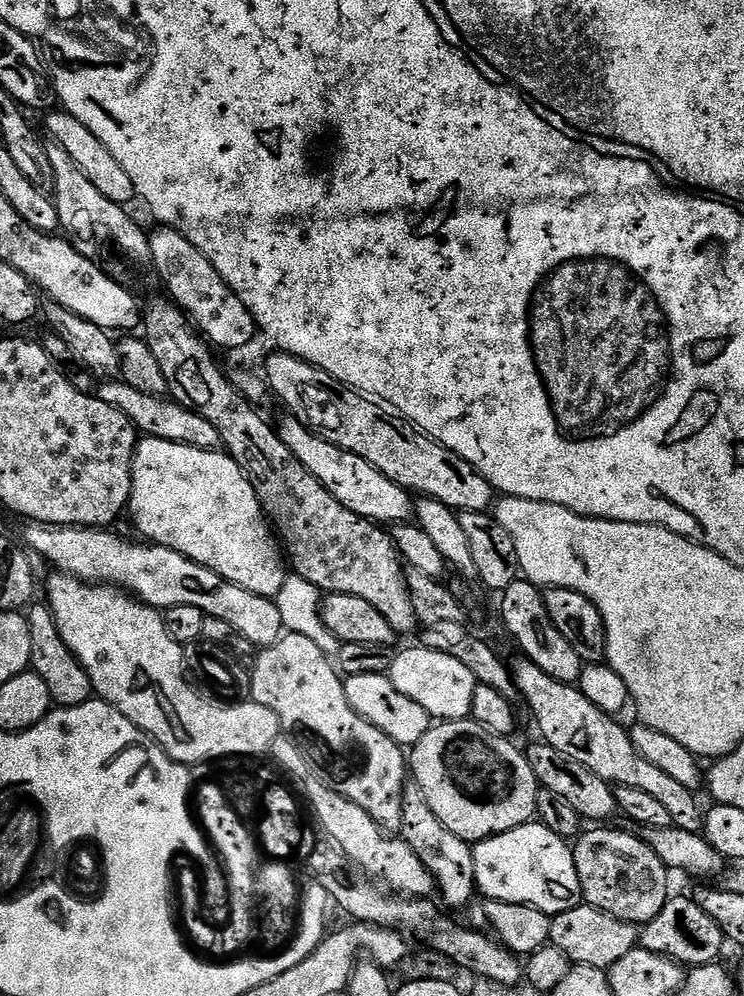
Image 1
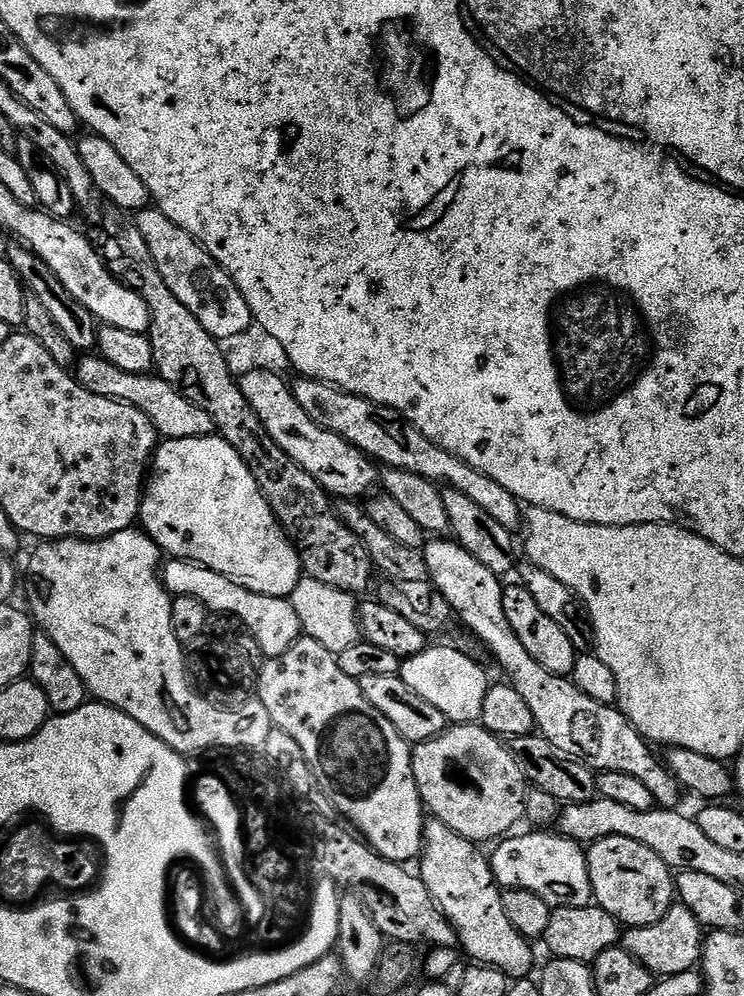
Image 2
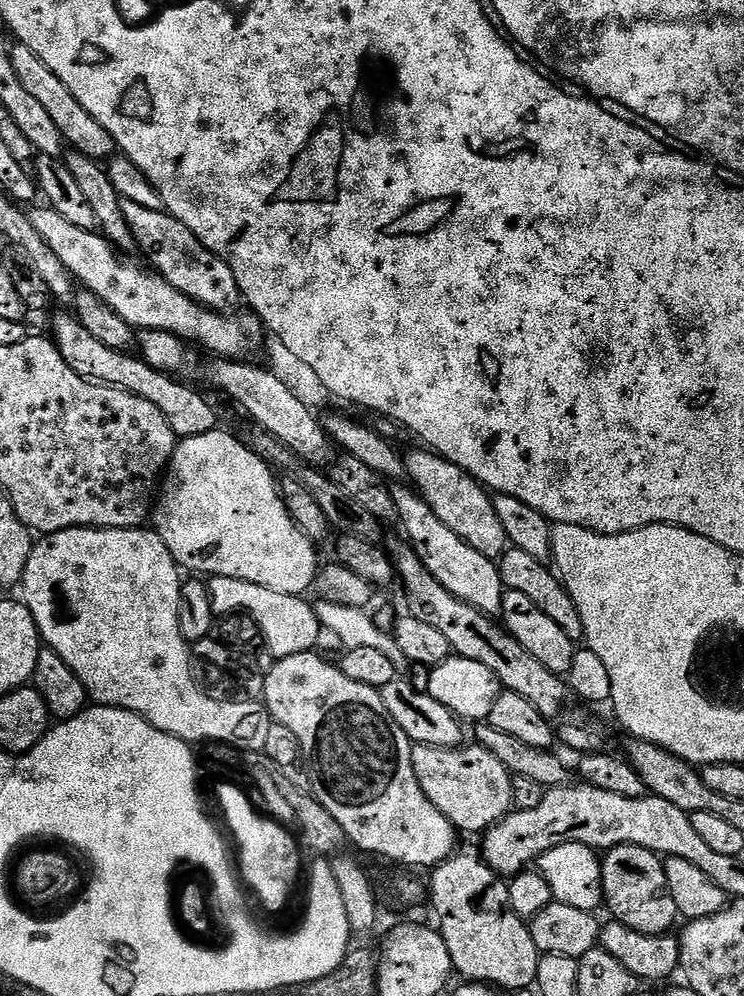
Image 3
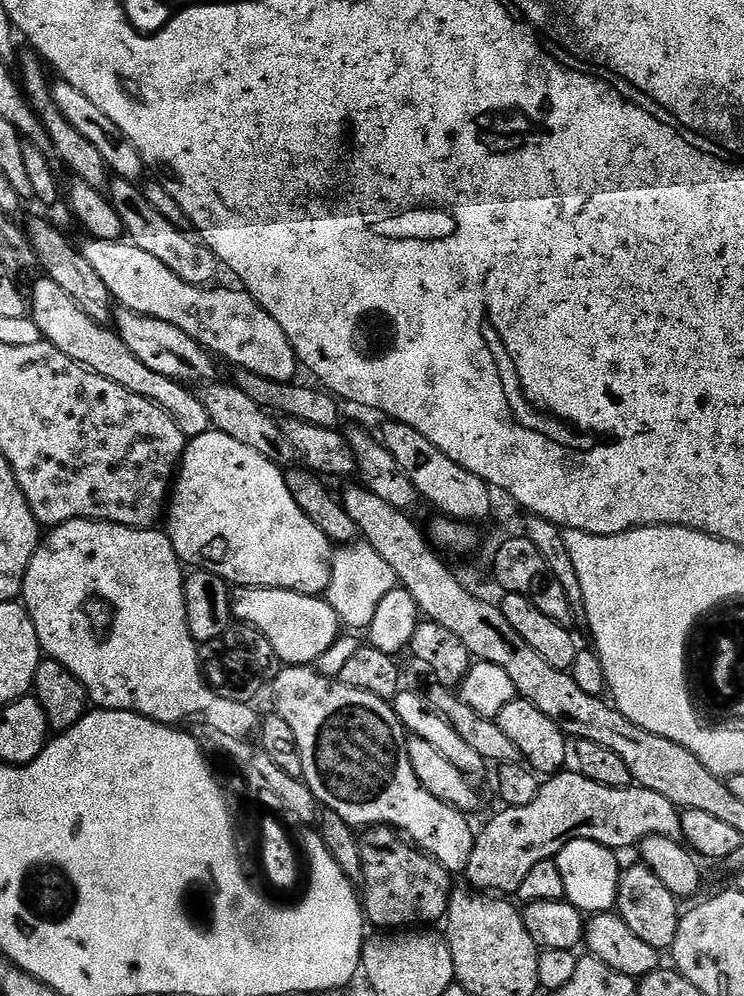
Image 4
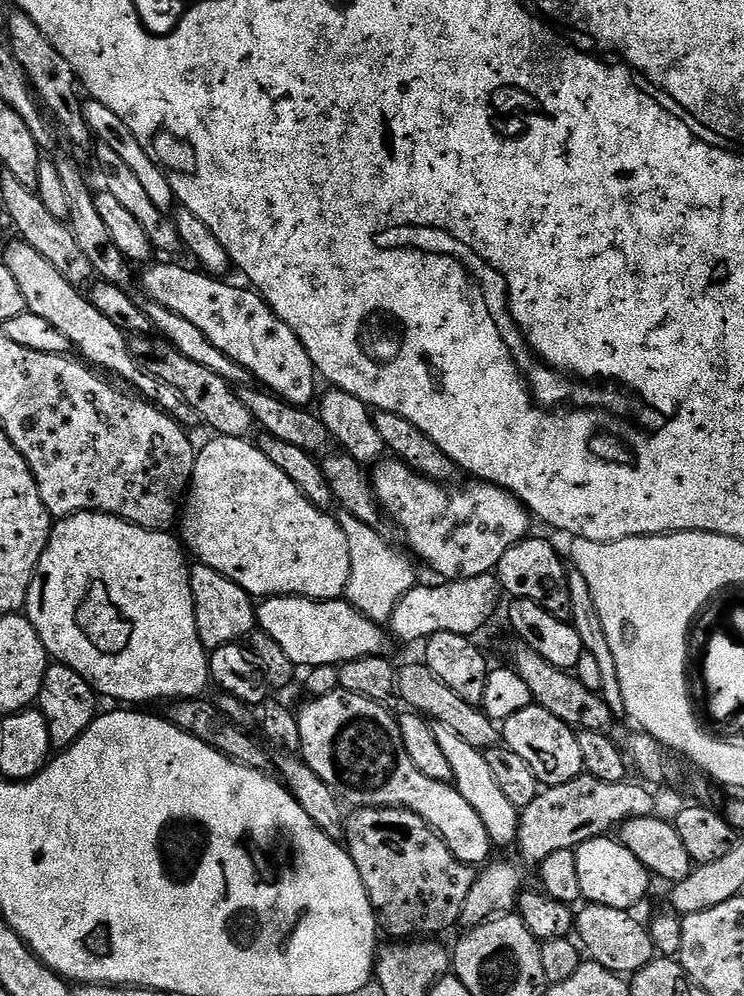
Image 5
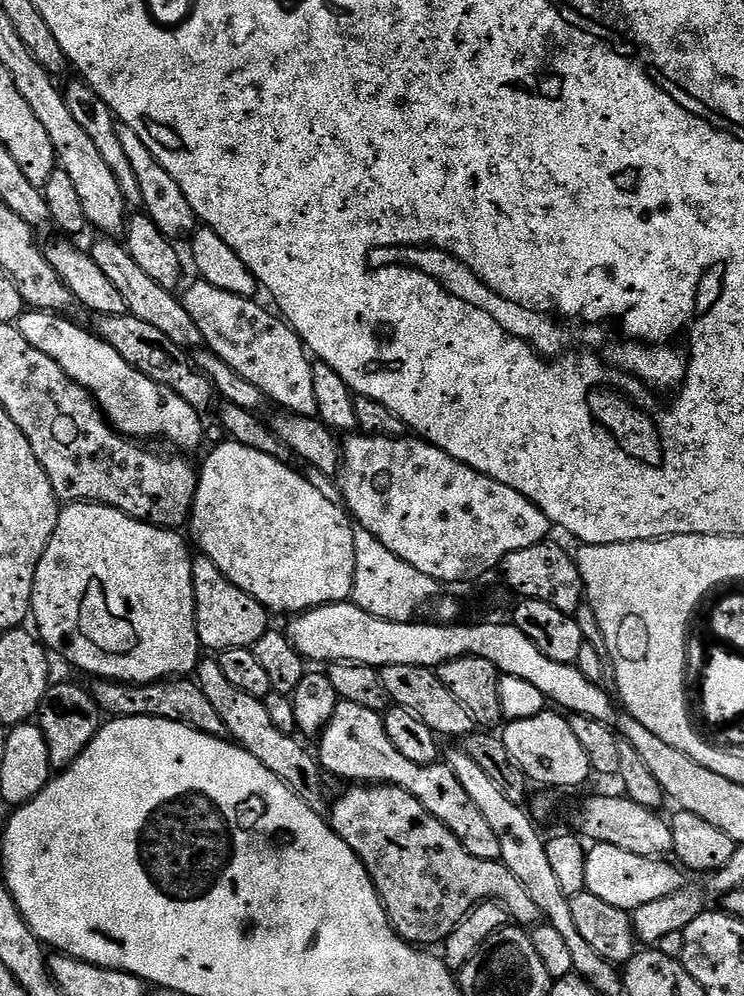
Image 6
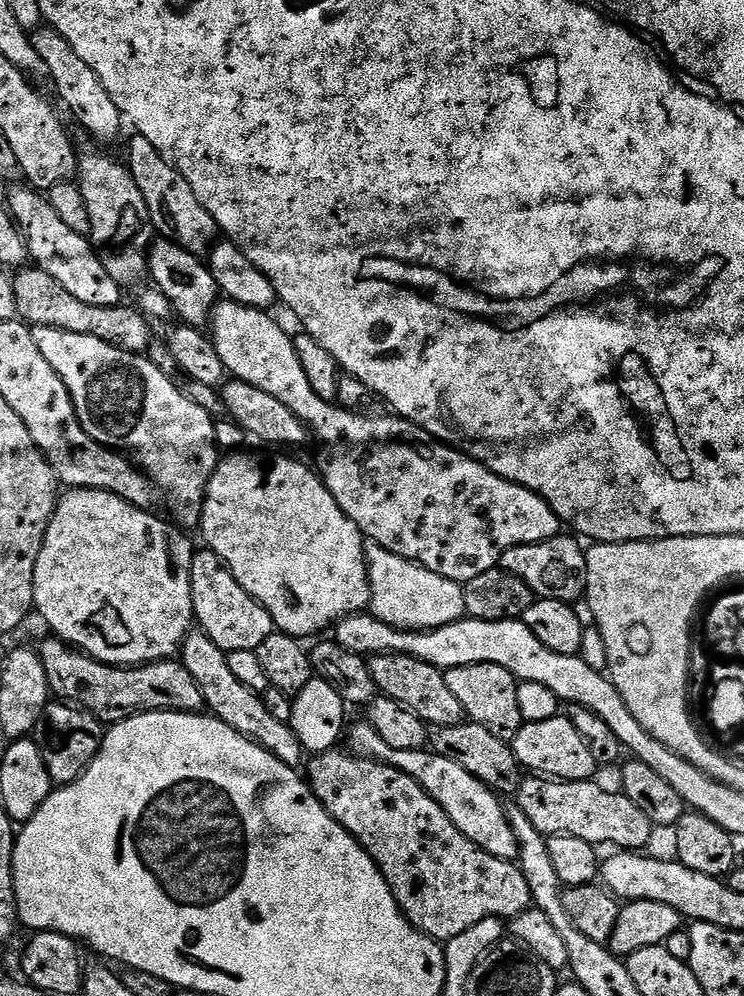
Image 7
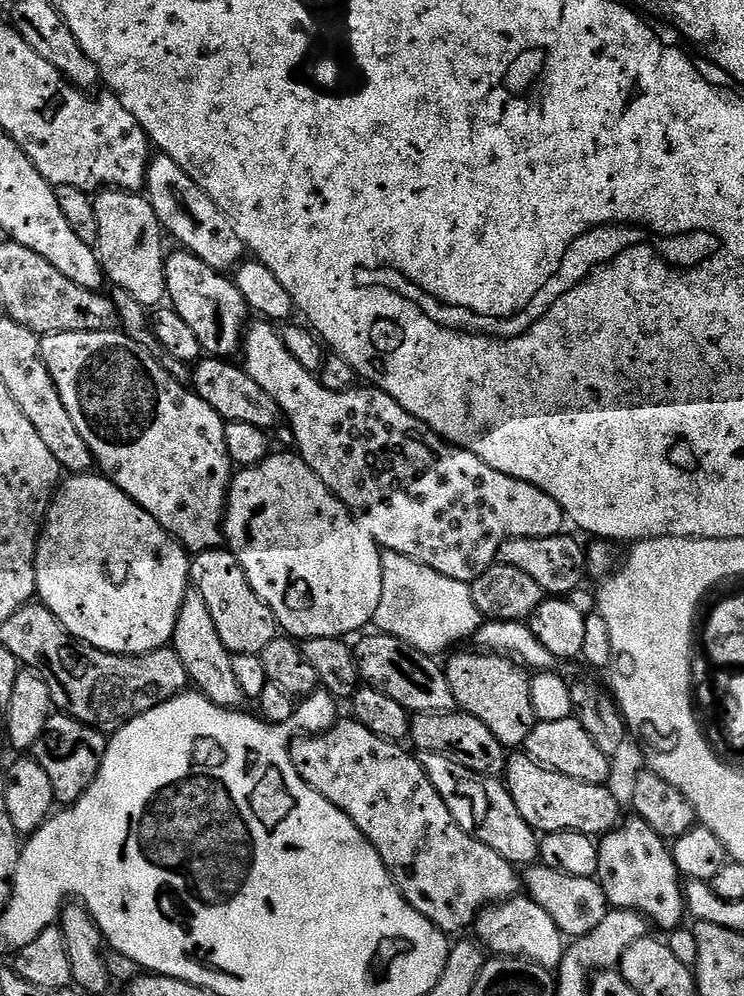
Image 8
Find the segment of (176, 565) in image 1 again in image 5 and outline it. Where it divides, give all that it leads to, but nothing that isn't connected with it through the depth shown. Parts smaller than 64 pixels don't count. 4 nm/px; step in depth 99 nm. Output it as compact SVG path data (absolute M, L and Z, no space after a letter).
M270 596L258 608L259 631L270 634L293 664L312 669L339 666L363 656L383 656L390 636L381 625L366 618L347 599L309 600L302 596Z

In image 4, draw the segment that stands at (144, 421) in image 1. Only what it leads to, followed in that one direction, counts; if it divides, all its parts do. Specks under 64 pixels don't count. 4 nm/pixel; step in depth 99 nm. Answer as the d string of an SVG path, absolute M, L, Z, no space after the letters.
M39 278L30 288L30 318L38 326L41 337L52 344L66 358L78 362L83 368L89 368L94 374L102 374L102 378L110 378L110 382L118 382L126 390L154 402L162 410L166 410L174 418L174 422L182 430L185 438L201 436L211 428L210 414L206 414L206 406L202 406L199 395L191 387L179 380L171 380L162 374L154 374L147 366L142 366L134 354L130 354L130 346L122 342L120 335L111 327L94 322L58 282L47 278Z

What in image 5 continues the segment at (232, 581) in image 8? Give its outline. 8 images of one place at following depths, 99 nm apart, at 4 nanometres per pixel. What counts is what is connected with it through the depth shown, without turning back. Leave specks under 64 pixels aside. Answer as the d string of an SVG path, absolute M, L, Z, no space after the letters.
M196 562L191 565L190 571L194 618L198 622L198 638L202 646L211 650L251 637L258 624L258 608L253 597L246 590L242 590L242 586L230 582L230 578L218 574L218 570L210 570L210 566Z

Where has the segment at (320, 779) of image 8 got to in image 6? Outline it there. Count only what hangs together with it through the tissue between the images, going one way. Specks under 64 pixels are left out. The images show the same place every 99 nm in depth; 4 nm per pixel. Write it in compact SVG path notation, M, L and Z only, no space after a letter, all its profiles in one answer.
M381 784L379 786L348 786L344 793L337 798L336 804L330 808L330 823L332 829L358 854L358 858L366 866L366 870L372 879L372 885L376 887L378 898L388 915L388 921L396 931L397 936L407 940L409 944L417 946L432 946L428 944L443 945L447 936L470 914L479 904L491 902L501 904L508 912L509 917L520 926L536 926L541 923L542 917L538 905L530 899L526 886L510 874L510 870L499 860L487 860L486 858L474 858L462 842L451 830L414 794L402 790L393 784Z

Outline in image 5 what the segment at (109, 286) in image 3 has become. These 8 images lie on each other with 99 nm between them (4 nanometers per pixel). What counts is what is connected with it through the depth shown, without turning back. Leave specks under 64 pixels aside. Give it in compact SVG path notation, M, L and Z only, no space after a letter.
M149 263L144 277L138 280L147 299L157 300L166 306L166 310L174 310L174 314L182 314L182 318L194 322L194 326L198 326L198 330L202 330L202 334L206 334L222 354L238 362L238 366L246 366L253 381L259 382L287 404L311 405L312 395L313 400L317 395L316 367L310 362L310 354L306 354L298 342L294 330L272 313L272 308L259 292L248 286L235 288L232 284L224 284L228 282L223 279L200 270L191 272L180 264L156 263Z

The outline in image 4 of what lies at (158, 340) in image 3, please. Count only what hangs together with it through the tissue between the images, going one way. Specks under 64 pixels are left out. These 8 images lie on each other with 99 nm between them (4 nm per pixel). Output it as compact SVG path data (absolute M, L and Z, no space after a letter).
M117 307L114 312L114 330L120 335L122 342L130 346L130 354L134 354L138 362L142 362L142 366L154 370L154 374L179 380L185 386L199 386L217 379L217 361L212 353L206 351L194 338L190 338L190 334L178 330L178 326L162 322L162 318L150 318L129 308Z

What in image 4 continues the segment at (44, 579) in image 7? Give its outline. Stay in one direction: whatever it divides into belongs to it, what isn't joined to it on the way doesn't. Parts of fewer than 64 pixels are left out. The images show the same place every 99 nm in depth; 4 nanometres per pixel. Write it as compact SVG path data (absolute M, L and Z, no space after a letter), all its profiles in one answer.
M71 520L65 524L55 525L49 532L52 533L49 536L47 533L41 539L38 550L30 562L30 570L26 570L22 593L22 603L34 622L34 630L38 630L38 642L43 655L47 659L62 662L62 666L66 666L66 670L70 670L70 674L74 674L74 678L78 678L78 682L82 682L82 686L88 692L89 701L97 709L109 712L136 712L148 720L156 720L159 724L169 726L180 726L183 725L183 720L192 722L197 718L204 717L207 723L212 724L216 730L222 730L224 734L230 734L232 738L248 740L251 732L257 731L262 716L255 712L252 704L243 704L234 702L230 698L222 698L204 679L202 652L195 638L190 634L190 626L186 618L186 598L184 597L186 568L180 563L167 531L153 530L152 528L127 528L121 524L107 524L105 520Z

